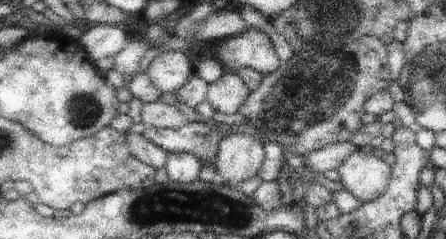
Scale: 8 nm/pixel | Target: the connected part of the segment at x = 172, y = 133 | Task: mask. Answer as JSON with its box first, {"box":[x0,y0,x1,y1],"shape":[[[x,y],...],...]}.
{"box":[141,123,222,168],"shape":[[[188,123],[179,129],[159,129],[145,125],[141,135],[146,140],[166,150],[166,152],[191,152],[202,160],[202,164],[211,163],[214,168],[213,160],[218,150],[219,142],[222,140],[219,131],[211,129],[206,123]]]}

